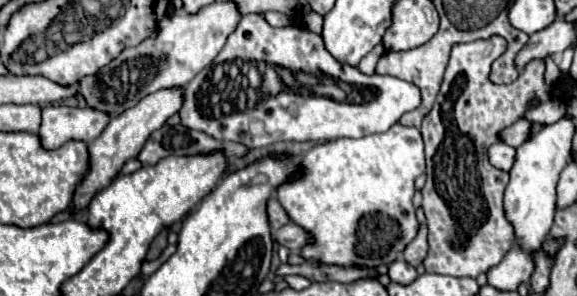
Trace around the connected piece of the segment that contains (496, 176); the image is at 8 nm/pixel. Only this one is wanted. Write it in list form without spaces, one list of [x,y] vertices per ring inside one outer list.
[[[501,36],[453,46],[437,100],[423,118],[427,182],[421,194],[429,226],[425,272],[477,278],[477,274],[499,264],[513,246],[511,224],[503,216],[503,192],[509,174],[491,166],[487,148],[501,142],[501,130],[521,120],[537,98],[551,98],[553,88],[545,82],[543,60],[531,60],[511,84],[491,82],[491,64],[503,50],[505,40]]]

